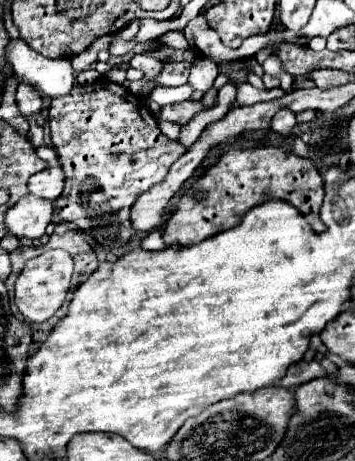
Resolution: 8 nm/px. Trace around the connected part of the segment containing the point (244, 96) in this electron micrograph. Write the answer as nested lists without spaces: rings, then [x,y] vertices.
[[[241,83],[241,85],[237,85],[237,105],[253,105],[255,103],[261,103],[270,101],[273,99],[279,99],[279,97],[283,97],[285,95],[285,91],[283,89],[255,89],[253,85],[249,85],[249,83]]]

